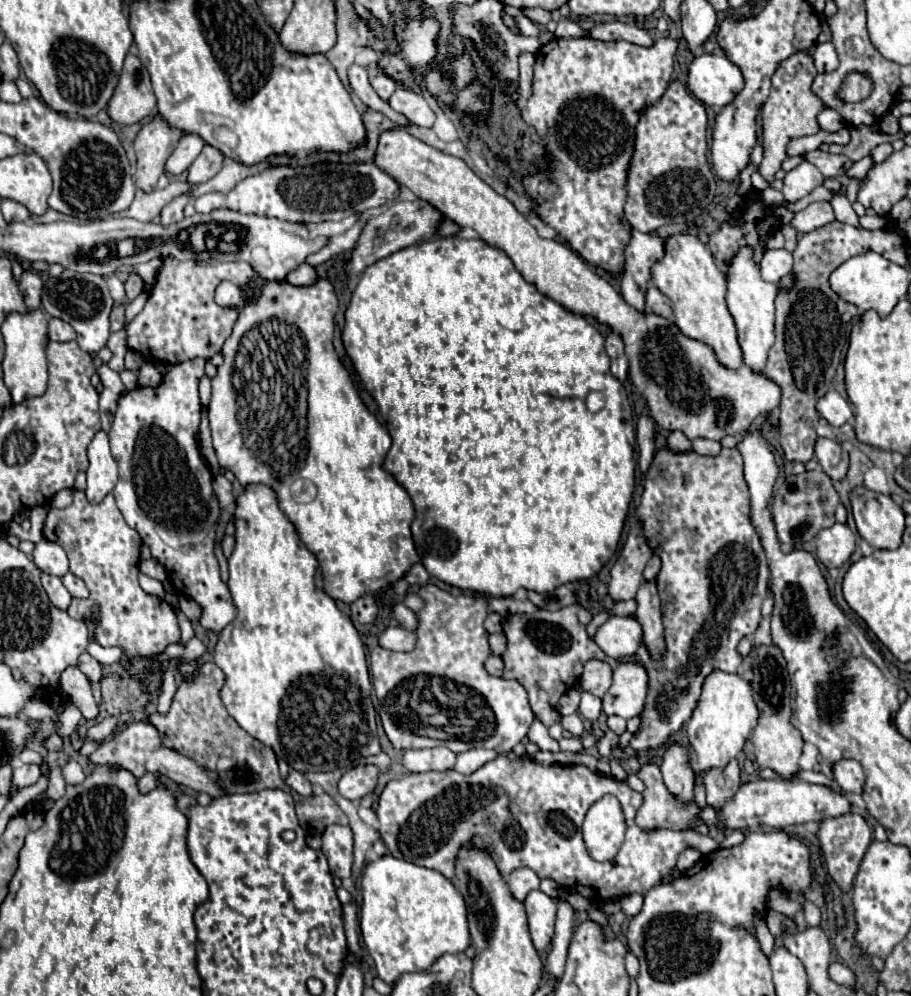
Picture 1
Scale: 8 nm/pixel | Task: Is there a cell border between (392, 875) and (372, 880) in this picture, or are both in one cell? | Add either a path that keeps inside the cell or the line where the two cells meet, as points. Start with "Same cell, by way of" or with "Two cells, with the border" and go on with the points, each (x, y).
Same cell, by way of (387, 865)

